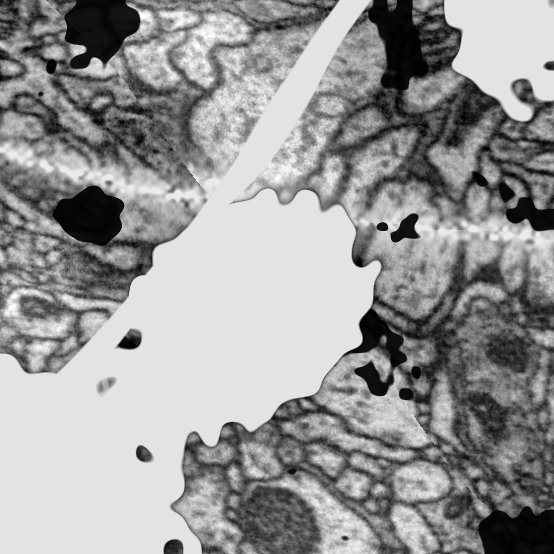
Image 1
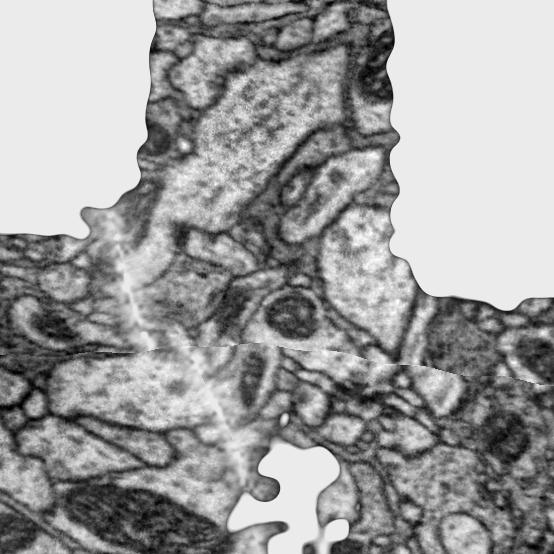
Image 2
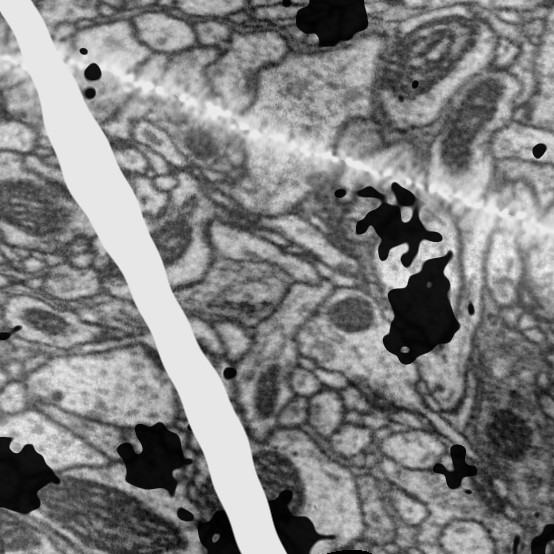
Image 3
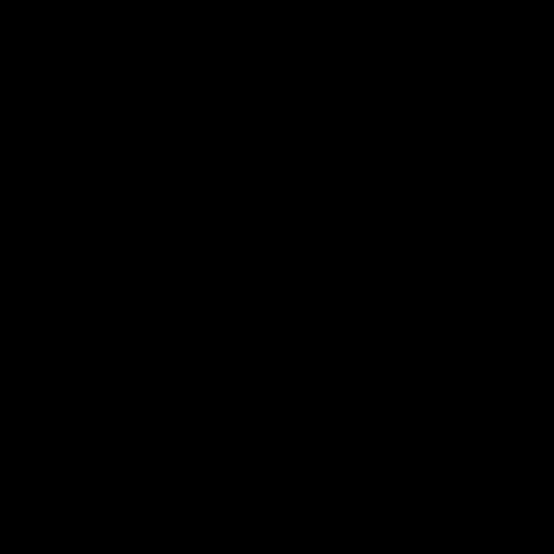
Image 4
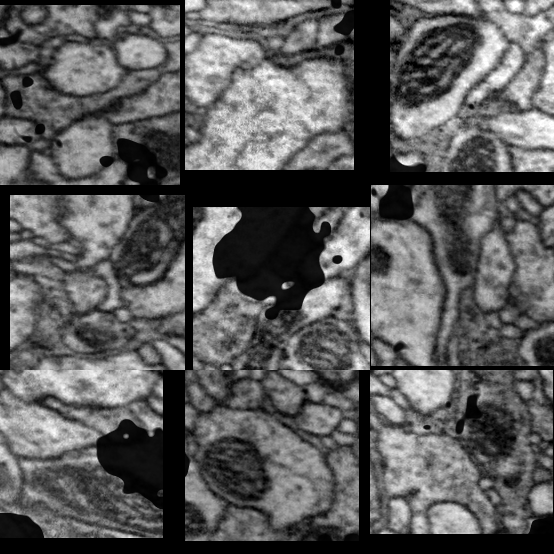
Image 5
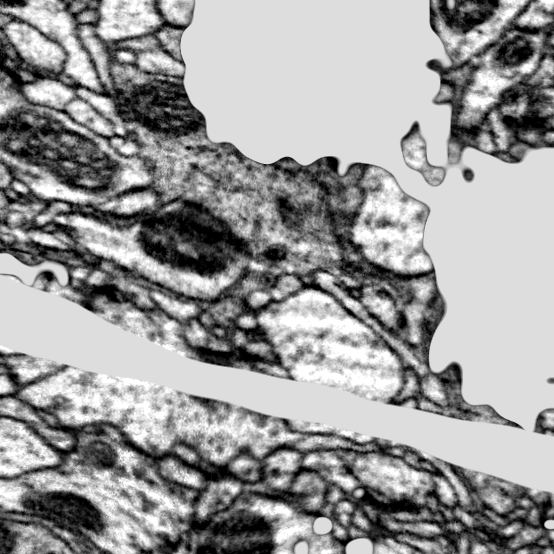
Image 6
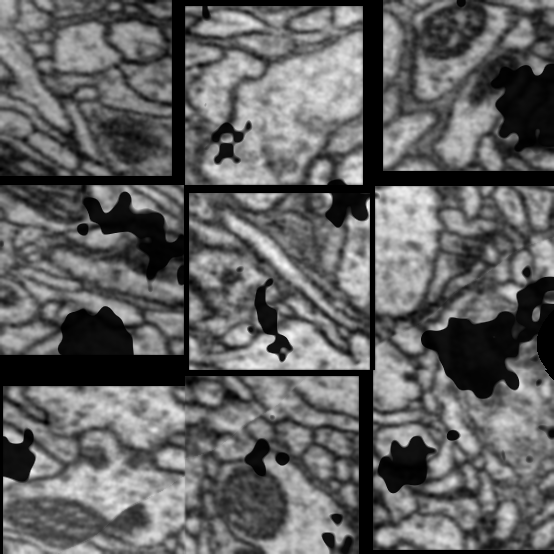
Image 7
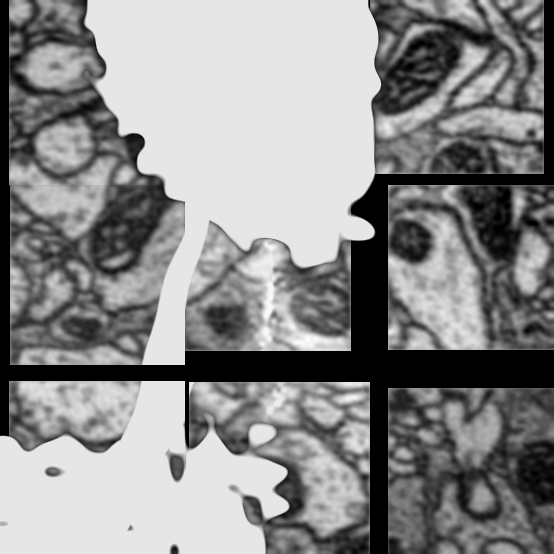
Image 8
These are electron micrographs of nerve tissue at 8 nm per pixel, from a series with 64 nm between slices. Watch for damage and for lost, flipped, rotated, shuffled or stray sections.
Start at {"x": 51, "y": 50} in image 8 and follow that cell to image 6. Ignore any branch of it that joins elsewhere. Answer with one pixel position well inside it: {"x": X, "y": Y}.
{"x": 125, "y": 14}

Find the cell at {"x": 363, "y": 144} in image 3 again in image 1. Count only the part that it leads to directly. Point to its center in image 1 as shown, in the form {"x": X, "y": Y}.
{"x": 368, "y": 123}

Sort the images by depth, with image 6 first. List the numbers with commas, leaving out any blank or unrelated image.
6, 7, 1, 3, 2, 5, 8

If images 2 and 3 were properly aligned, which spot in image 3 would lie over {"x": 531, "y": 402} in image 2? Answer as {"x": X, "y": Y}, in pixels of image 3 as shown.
{"x": 536, "y": 408}

